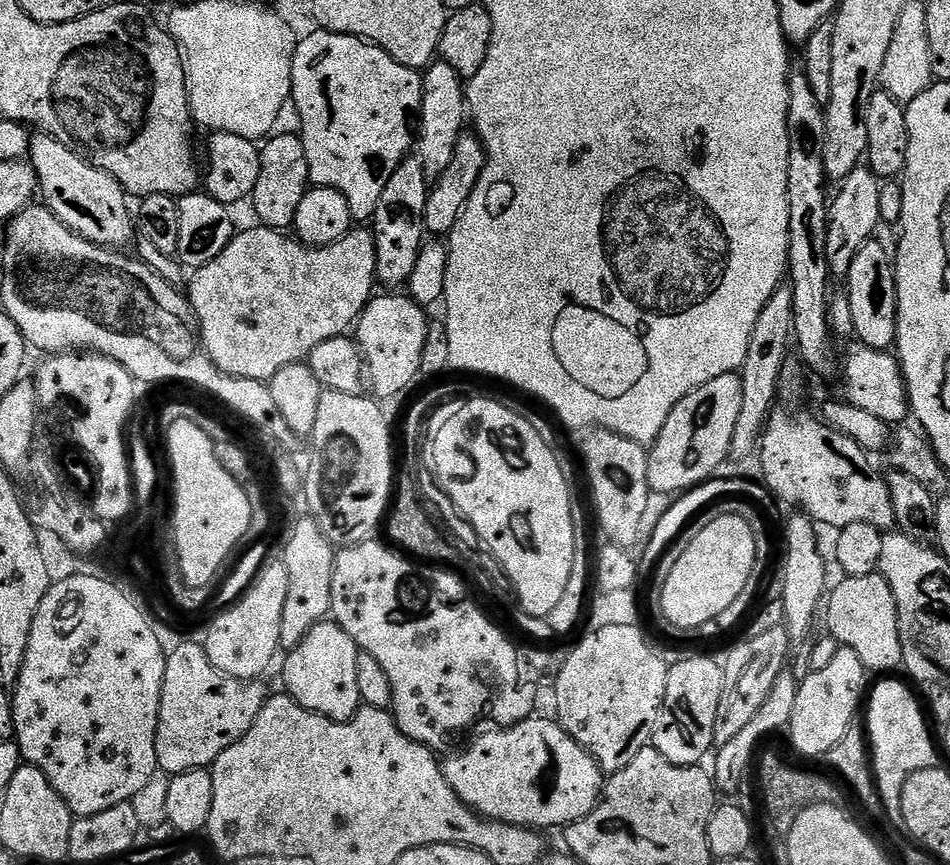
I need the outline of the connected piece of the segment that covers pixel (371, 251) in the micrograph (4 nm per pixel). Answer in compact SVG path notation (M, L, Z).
M360 226L334 244L309 246L275 228L255 227L237 231L214 262L195 269L186 295L196 314L202 347L218 370L238 378L268 382L282 366L307 361L314 346L345 335L360 319L361 310L374 295L372 287L378 284L376 238L367 227Z

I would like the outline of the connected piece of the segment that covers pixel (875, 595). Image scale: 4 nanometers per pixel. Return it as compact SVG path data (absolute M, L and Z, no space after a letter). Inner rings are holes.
M879 571L874 574L862 574L861 576L845 576L840 585L833 587L826 596L826 612L828 608L828 628L826 628L827 635L839 642L843 647L854 650L854 654L858 654L858 658L862 658L862 666L869 673L884 672L880 674L892 674L895 668L899 669L904 662L904 655L902 654L902 638L898 630L898 606L894 602L894 590L890 590L890 582L886 582L886 578L880 575Z

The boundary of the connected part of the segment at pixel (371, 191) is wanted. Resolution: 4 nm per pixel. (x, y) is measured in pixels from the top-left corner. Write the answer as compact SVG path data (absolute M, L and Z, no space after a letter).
M318 30L314 34L303 37L296 45L296 53L292 59L292 95L291 103L296 104L296 112L300 115L300 129L298 135L306 150L306 162L308 163L308 178L313 185L322 188L333 188L341 192L352 211L353 221L368 222L375 216L378 210L378 202L382 202L382 190L386 190L386 182L394 175L394 170L406 159L414 148L414 128L420 111L422 110L422 94L424 93L424 81L421 73L415 68L402 66L390 54L382 51L377 44L369 44L368 41L358 36L343 36L337 32L325 32Z

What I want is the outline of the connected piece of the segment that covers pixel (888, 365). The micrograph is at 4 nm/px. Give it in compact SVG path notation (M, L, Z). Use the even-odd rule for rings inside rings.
M856 342L851 345L848 356L842 360L842 376L844 374L844 392L847 403L858 410L867 410L877 418L882 418L890 426L901 424L909 419L908 387L904 381L904 372L900 368L899 359L891 351L879 352L870 346Z

